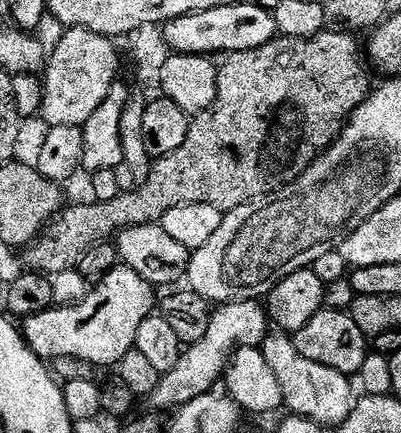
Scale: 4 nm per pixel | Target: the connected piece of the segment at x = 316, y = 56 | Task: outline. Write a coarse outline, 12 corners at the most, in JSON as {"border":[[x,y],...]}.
{"border":[[326,29],[232,52],[147,181],[66,206],[24,248],[52,277],[196,203],[300,177],[369,96]]}

